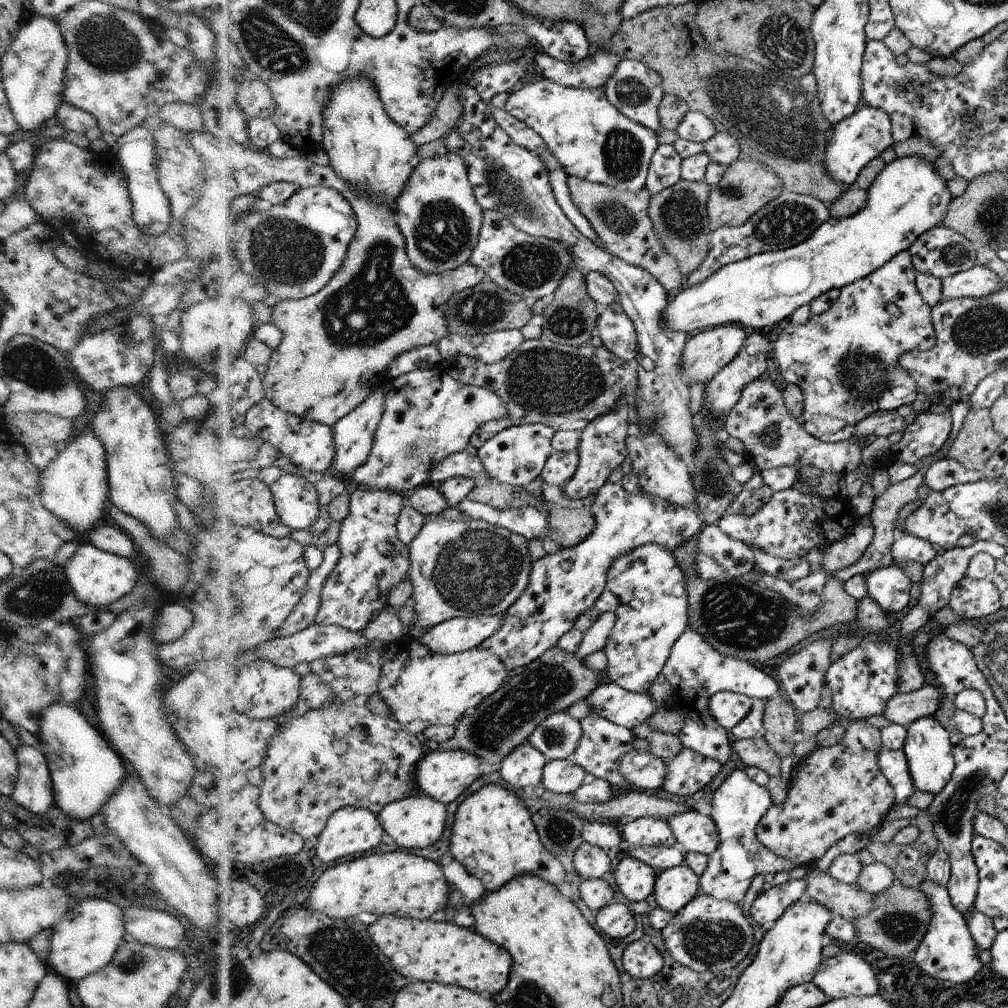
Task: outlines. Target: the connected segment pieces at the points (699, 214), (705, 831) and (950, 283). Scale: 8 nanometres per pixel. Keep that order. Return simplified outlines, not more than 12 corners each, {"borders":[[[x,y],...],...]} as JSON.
{"borders":[[[681,179],[650,198],[684,278],[704,262],[711,185]],[[692,810],[664,820],[687,852],[710,856],[719,831]],[[974,265],[941,280],[943,300],[985,297],[1005,282]]]}

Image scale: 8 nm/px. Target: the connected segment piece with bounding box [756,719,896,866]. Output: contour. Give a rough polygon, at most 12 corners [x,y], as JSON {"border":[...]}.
{"border":[[867,719],[798,764],[756,827],[795,865],[896,803]]}

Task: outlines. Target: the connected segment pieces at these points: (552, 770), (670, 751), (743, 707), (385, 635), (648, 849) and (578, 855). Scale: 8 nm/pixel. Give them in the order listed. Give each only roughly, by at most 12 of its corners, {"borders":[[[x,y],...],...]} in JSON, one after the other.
{"borders":[[[571,758],[547,761],[544,788],[574,792],[584,772]],[[646,721],[632,727],[649,751],[665,762],[684,747],[680,736],[663,733]],[[730,691],[710,700],[716,722],[730,732],[756,701]],[[388,605],[361,631],[370,641],[391,643],[408,628],[395,606]],[[624,845],[626,855],[658,872],[684,863],[672,847]],[[582,841],[573,865],[580,878],[602,879],[612,868],[608,853]]]}

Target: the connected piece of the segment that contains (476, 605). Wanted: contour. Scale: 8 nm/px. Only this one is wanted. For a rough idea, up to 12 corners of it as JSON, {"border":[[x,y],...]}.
{"border":[[482,519],[411,544],[419,628],[503,616],[528,586],[529,540]]}

